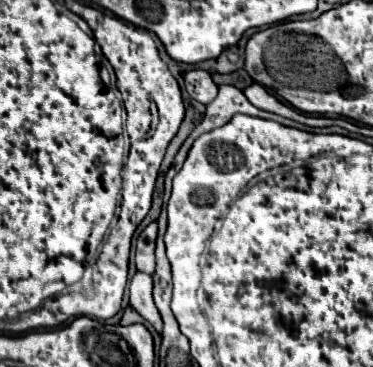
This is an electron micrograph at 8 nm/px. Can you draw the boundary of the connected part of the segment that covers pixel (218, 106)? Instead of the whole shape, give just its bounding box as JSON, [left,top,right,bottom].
[164,86,253,202]

